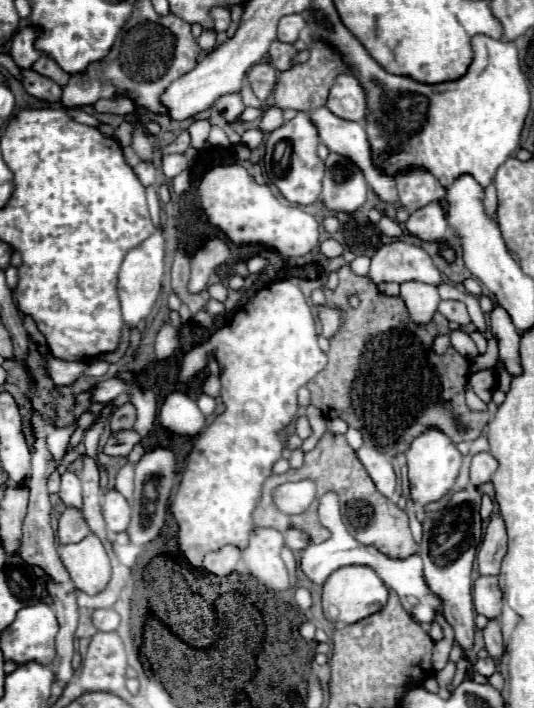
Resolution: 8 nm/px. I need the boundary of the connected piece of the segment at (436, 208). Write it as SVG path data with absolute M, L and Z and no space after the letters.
M432 202L432 204L412 212L406 222L406 230L424 242L436 242L436 240L444 238L448 232L448 222L442 214L440 204Z

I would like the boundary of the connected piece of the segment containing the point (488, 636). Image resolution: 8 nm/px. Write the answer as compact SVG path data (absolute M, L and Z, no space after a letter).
M490 620L488 626L484 628L484 642L486 642L486 650L488 650L488 656L498 664L502 652L504 652L504 646L502 646L502 634L500 634L500 624L496 620Z

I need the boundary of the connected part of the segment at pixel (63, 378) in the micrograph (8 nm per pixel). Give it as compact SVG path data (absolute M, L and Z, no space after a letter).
M48 354L46 358L50 366L50 378L56 386L72 386L86 370L86 362L66 362L66 360L54 358L52 354Z

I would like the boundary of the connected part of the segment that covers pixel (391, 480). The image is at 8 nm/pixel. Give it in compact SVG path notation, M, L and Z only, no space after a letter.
M366 444L356 452L356 456L362 462L362 466L366 468L366 472L370 474L378 492L382 492L386 498L392 498L394 488L396 488L396 476L394 476L390 458L382 456L382 452L378 452L376 448L370 448Z

